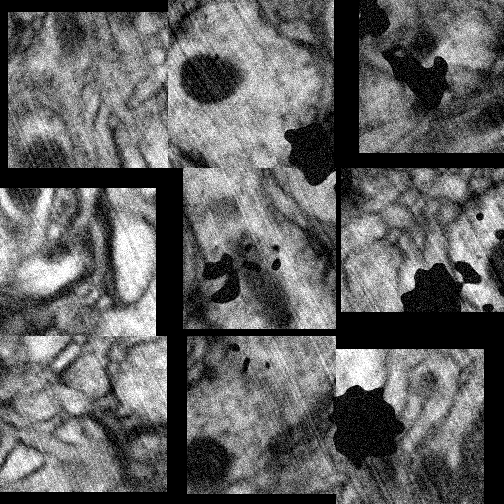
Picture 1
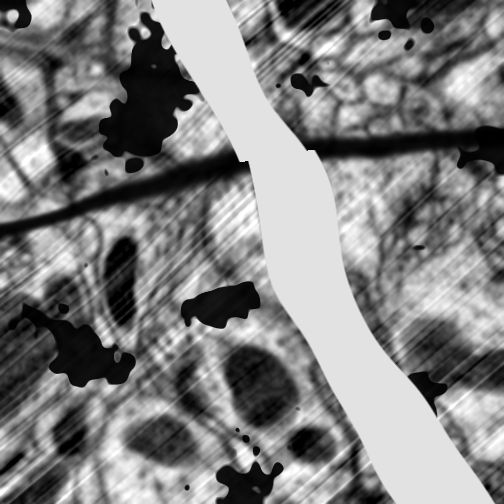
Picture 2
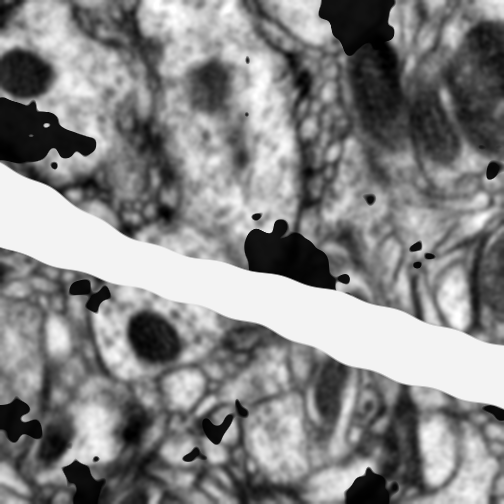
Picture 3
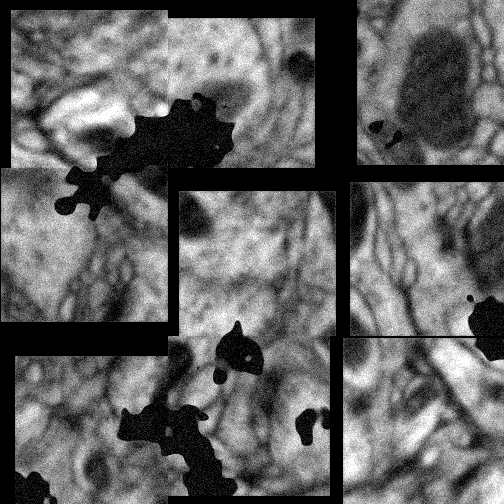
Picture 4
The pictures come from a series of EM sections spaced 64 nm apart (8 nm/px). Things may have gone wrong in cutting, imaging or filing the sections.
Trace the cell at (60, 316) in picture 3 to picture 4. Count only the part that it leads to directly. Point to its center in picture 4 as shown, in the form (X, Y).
(93, 468)

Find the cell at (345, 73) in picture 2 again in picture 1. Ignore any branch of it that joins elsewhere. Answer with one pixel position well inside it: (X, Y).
(75, 404)

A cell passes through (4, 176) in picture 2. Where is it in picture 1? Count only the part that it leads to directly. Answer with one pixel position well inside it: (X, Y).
(166, 159)

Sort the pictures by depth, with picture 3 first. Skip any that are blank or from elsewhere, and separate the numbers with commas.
3, 1, 4, 2

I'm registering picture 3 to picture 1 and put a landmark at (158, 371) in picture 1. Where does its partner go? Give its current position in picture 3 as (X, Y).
(281, 430)

